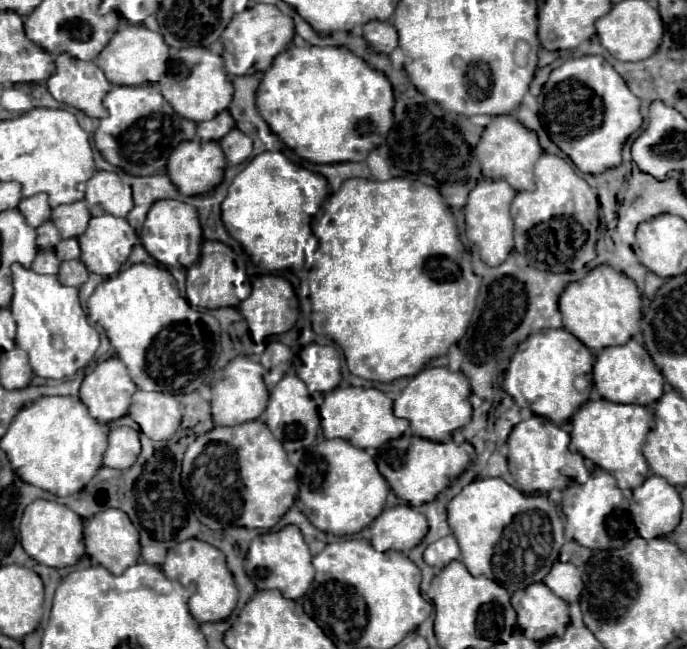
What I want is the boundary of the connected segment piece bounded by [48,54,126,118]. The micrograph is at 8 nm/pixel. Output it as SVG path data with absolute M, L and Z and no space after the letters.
M60 54L56 58L56 72L48 78L48 90L50 90L50 94L58 102L64 102L64 104L68 104L72 108L78 108L78 110L82 110L90 118L104 118L108 114L108 110L104 110L102 100L114 86L126 86L126 84L112 84L112 82L108 82L104 72L94 62L74 60L68 54Z

